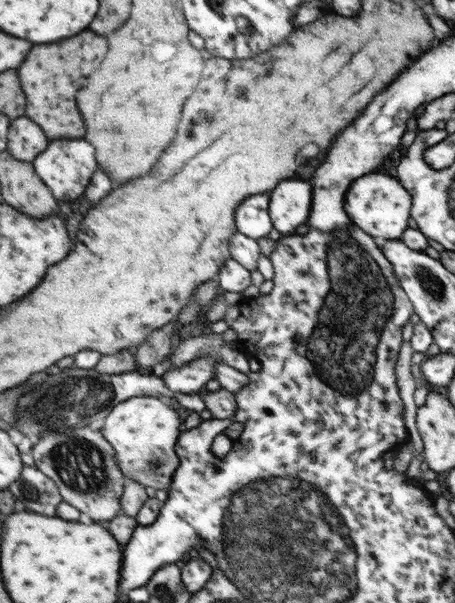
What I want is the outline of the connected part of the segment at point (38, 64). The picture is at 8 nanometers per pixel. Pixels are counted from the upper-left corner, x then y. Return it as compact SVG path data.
M83 32L47 46L33 46L31 54L27 54L27 62L19 66L19 78L23 78L23 90L27 90L25 116L35 118L51 138L81 138L85 134L85 126L75 106L75 92L83 84L83 78L99 66L105 50L105 38L93 32Z

